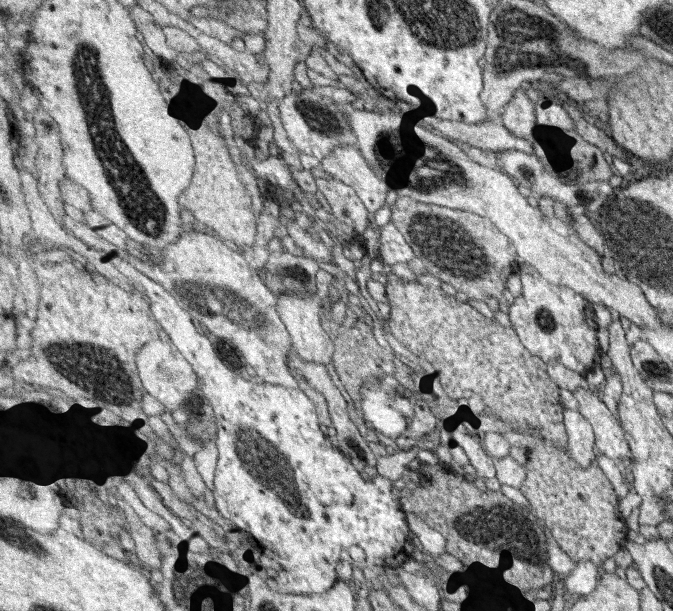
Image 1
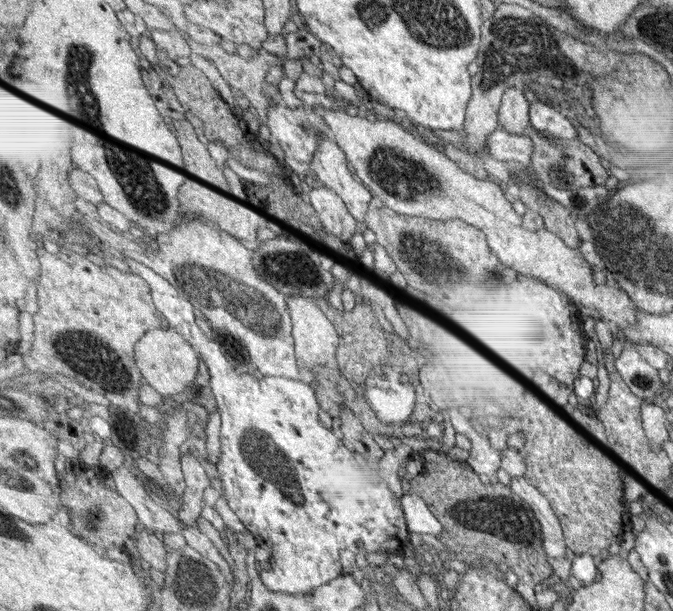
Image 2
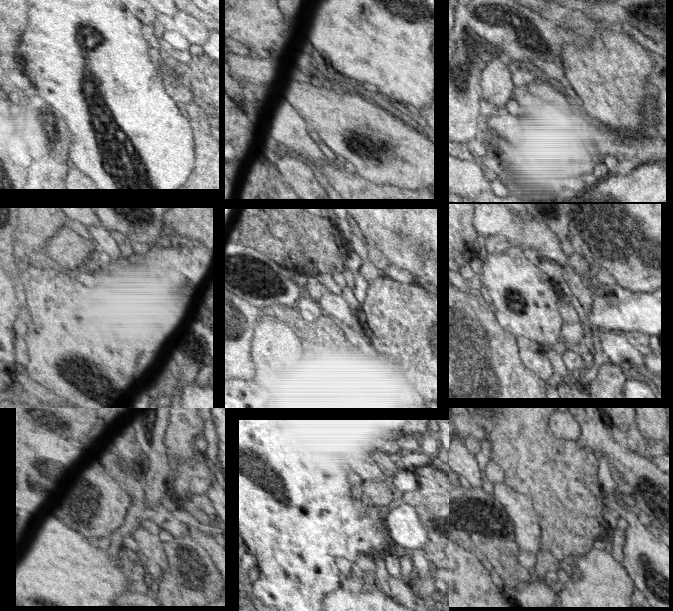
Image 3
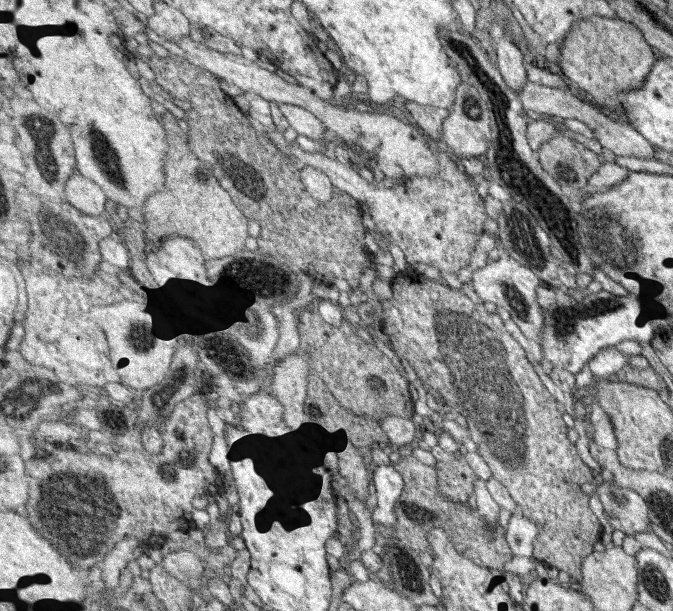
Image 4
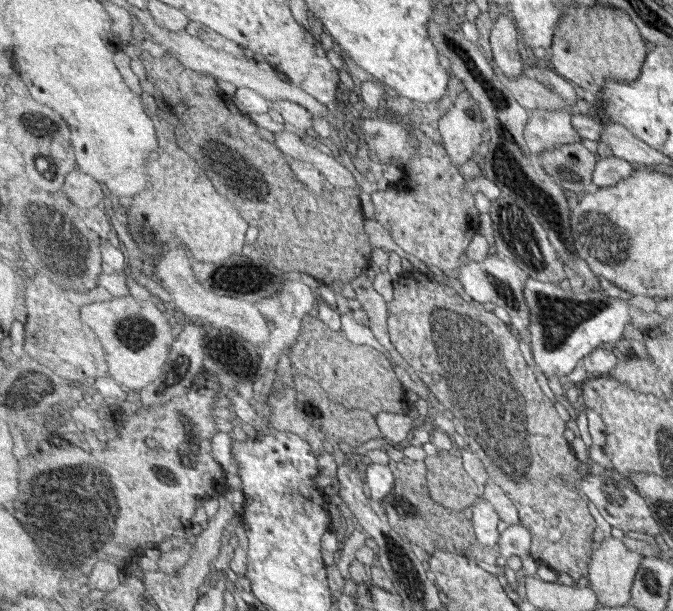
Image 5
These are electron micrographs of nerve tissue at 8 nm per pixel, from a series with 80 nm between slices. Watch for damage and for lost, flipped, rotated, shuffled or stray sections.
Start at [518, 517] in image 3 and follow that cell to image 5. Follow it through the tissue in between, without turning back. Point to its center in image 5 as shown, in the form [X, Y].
[517, 540]

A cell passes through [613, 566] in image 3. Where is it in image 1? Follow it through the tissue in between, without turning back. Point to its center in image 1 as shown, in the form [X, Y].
[615, 607]

